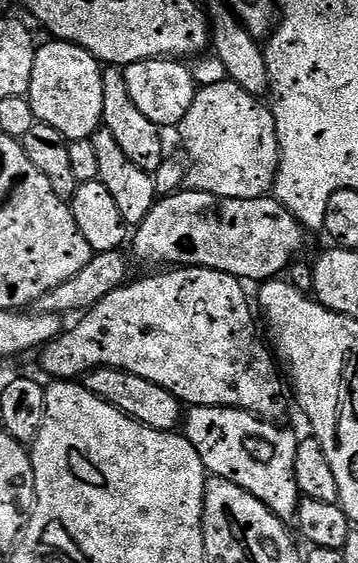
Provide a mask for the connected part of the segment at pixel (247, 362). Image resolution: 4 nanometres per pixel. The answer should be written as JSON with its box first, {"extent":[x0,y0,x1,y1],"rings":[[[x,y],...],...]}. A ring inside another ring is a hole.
{"extent":[38,267,284,419],"rings":[[[176,267],[171,271],[160,271],[160,272],[168,272],[168,273],[160,273],[157,277],[144,277],[141,281],[132,281],[129,280],[127,283],[120,286],[119,289],[115,289],[114,291],[110,291],[110,295],[106,295],[105,297],[98,302],[98,304],[93,308],[87,310],[79,318],[80,321],[76,326],[69,328],[67,331],[60,334],[60,336],[53,339],[53,341],[49,341],[47,345],[43,346],[39,350],[38,356],[40,356],[40,365],[45,369],[46,372],[49,373],[49,378],[59,379],[61,381],[70,381],[73,379],[83,378],[84,374],[90,372],[92,369],[121,369],[122,371],[126,371],[127,373],[133,373],[134,375],[142,375],[142,379],[150,379],[150,383],[158,383],[158,387],[166,387],[166,391],[170,391],[178,400],[183,403],[185,406],[191,407],[193,405],[223,405],[226,409],[245,409],[248,413],[255,413],[265,419],[280,419],[280,416],[284,413],[284,385],[280,382],[280,373],[281,370],[278,368],[277,362],[274,360],[274,353],[271,348],[268,349],[266,346],[260,342],[260,337],[256,334],[256,325],[252,322],[252,309],[254,313],[254,305],[248,302],[248,293],[244,288],[246,288],[245,282],[241,280],[241,278],[235,277],[234,275],[230,275],[229,273],[223,273],[222,271],[214,271],[213,269],[198,269],[195,267]]]}

